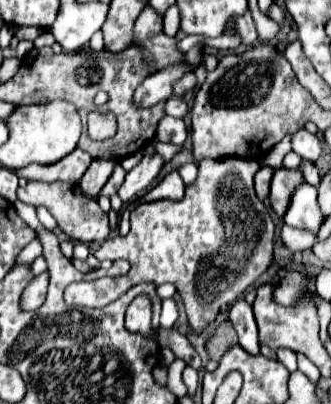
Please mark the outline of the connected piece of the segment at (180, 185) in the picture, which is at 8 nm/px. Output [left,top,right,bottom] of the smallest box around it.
[139,171,185,201]

